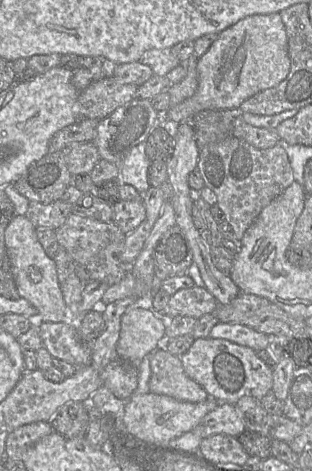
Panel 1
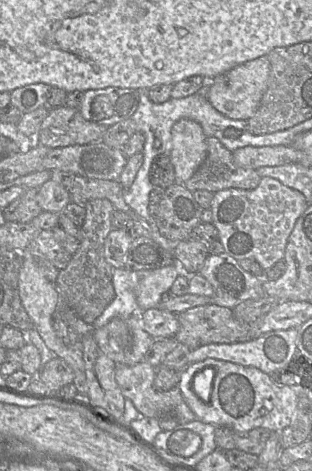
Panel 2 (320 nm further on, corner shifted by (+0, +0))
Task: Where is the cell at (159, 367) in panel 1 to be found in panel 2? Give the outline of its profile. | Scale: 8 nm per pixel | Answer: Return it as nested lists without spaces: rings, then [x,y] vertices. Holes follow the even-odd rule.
[[[147,362],[133,366],[116,365],[115,378],[123,396],[130,399],[141,416],[160,418],[174,416],[178,423],[187,423],[196,419],[186,404],[178,386],[168,391],[154,387],[156,368]]]

